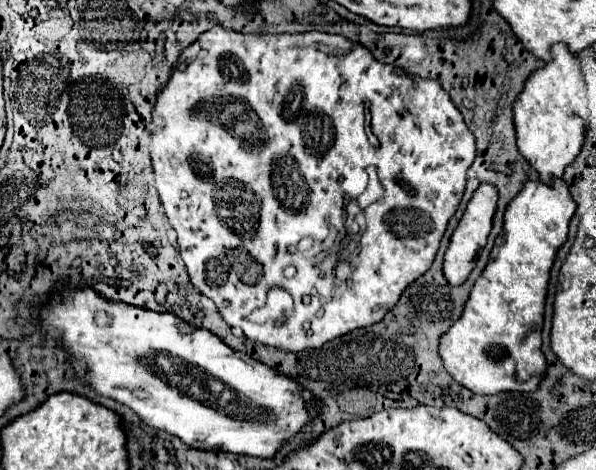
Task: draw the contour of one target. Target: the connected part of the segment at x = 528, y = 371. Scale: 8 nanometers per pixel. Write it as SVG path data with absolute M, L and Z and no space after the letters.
M563 180L547 186L543 182L527 182L523 190L511 200L505 214L505 226L499 234L491 260L479 280L475 282L463 316L443 334L439 354L445 370L455 382L469 388L475 394L499 394L499 392L535 392L545 378L547 360L541 352L541 330L549 286L549 272L555 262L557 250L565 244L569 222L577 210L575 200Z

